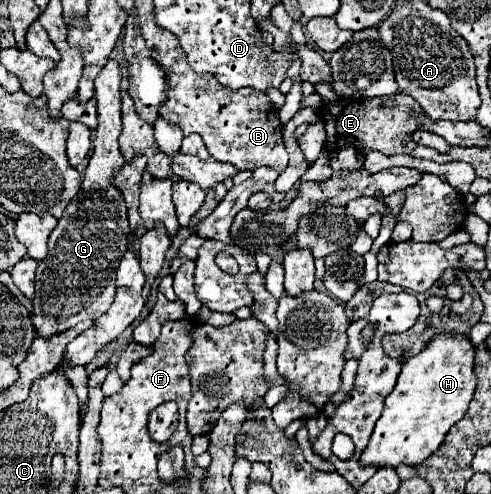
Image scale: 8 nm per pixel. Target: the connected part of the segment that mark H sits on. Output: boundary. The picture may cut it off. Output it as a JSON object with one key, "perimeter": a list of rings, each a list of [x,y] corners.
{"perimeter":[[[467,336],[433,338],[425,350],[409,358],[393,392],[385,398],[385,410],[377,420],[369,446],[361,454],[361,466],[417,466],[445,440],[449,428],[459,422],[475,392],[475,348]]]}

